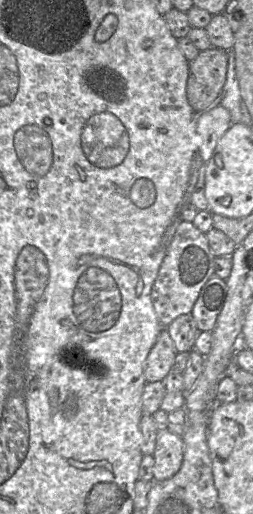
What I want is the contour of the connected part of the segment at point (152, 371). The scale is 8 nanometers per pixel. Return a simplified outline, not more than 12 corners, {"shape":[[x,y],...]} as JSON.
{"shape":[[163,329],[145,361],[146,381],[164,381],[177,353]]}

